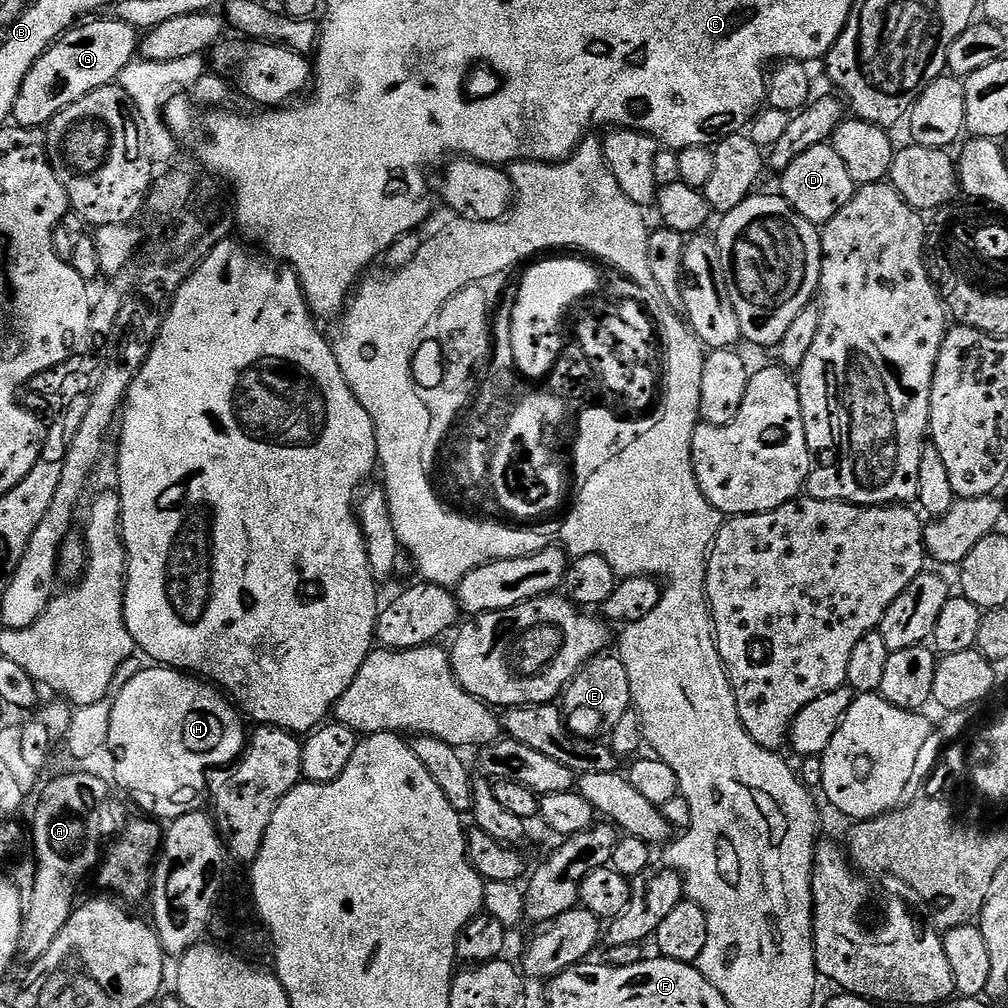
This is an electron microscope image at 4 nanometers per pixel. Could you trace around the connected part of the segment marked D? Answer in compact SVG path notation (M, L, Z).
M831 143L810 146L806 154L798 154L779 180L779 195L799 216L817 226L828 224L830 218L834 218L834 214L838 214L838 210L850 202L858 187L850 178L850 170L846 170L846 162L842 162L838 150L834 150Z

